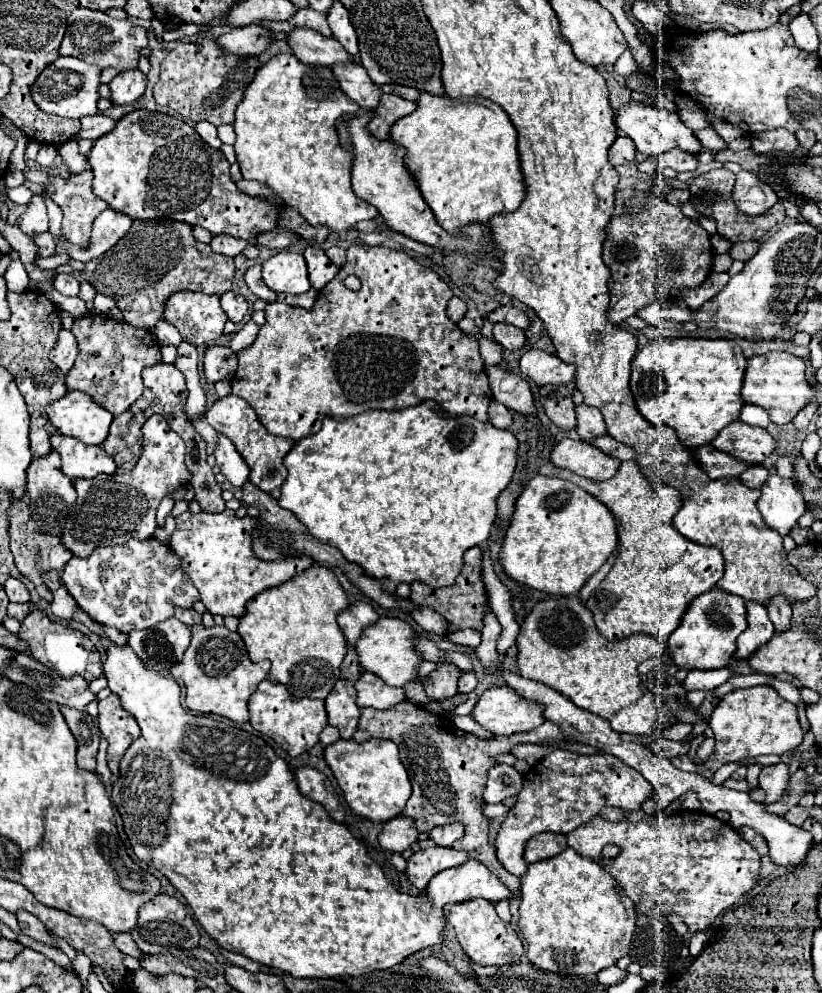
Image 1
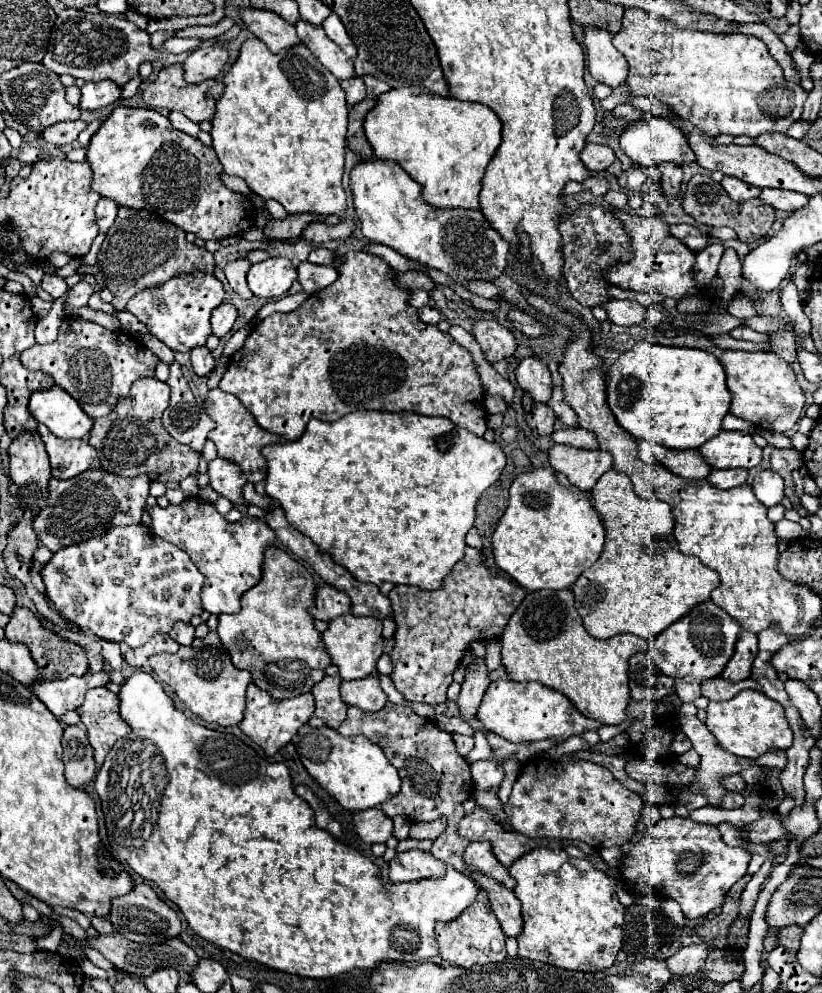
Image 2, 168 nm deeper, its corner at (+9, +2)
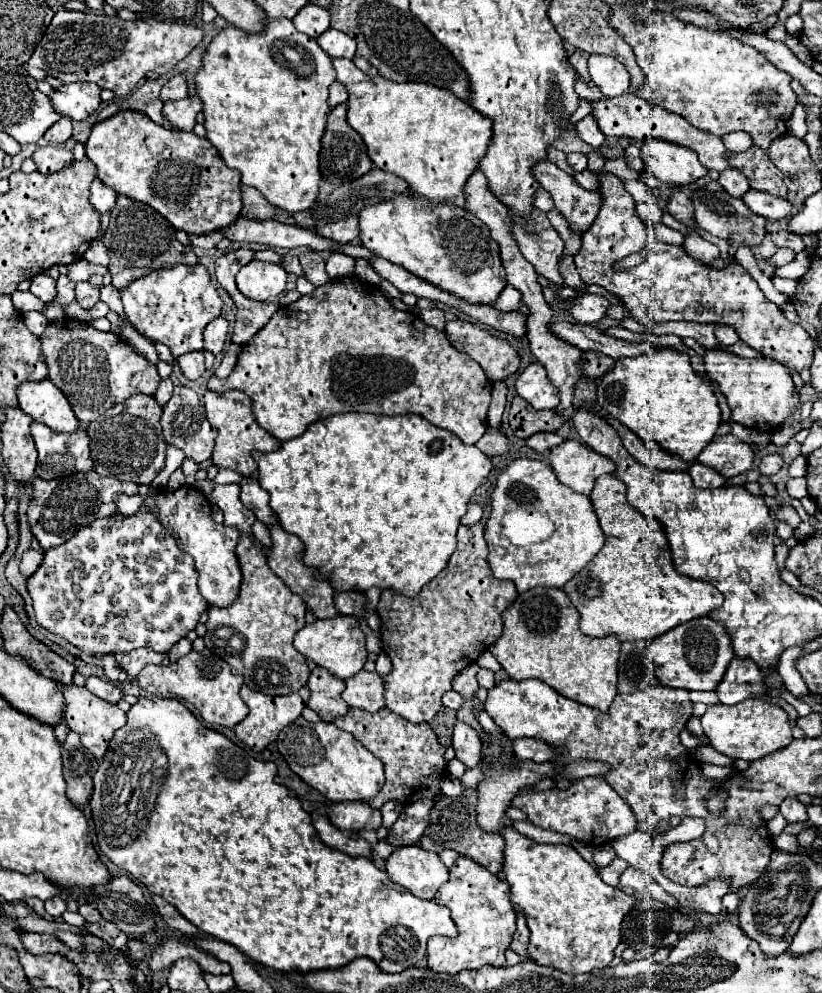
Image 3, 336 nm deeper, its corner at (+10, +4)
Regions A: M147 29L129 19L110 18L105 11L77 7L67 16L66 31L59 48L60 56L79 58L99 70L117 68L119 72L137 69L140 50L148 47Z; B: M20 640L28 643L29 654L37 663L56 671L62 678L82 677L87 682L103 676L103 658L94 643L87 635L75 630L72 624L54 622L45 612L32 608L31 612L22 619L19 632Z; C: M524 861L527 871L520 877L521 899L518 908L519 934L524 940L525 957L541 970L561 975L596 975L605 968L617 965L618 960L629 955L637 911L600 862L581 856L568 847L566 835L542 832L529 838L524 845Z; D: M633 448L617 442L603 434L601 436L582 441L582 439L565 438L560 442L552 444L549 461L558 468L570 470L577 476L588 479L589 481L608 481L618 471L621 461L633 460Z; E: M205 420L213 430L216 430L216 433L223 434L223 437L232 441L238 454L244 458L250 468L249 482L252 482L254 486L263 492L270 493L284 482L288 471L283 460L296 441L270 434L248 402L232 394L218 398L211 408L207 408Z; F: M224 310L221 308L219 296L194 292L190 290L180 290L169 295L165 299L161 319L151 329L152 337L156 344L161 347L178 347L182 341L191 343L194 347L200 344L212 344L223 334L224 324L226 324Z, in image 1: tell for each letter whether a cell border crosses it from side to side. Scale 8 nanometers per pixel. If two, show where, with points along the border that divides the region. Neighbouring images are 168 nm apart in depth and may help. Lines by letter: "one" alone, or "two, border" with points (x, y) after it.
A: one
B: one
C: two, border (569, 847), (546, 859), (540, 859), (527, 864)
D: two, border (584, 442), (590, 443), (620, 461)
E: one
F: two, border (161, 319), (171, 324), (183, 340)

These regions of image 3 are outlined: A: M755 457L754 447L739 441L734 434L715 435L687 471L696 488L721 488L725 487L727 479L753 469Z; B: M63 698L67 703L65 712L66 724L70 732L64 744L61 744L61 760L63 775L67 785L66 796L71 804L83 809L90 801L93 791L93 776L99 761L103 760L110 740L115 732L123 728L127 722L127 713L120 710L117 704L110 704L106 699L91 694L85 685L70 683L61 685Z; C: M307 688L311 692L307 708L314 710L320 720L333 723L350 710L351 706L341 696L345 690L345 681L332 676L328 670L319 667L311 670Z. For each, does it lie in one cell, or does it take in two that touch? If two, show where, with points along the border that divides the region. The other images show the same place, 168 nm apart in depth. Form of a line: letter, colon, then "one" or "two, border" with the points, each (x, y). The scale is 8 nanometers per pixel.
A: two, border (696, 461), (713, 467), (726, 479)
B: two, border (70, 731), (73, 731), (79, 737), (79, 741), (98, 761)
C: one

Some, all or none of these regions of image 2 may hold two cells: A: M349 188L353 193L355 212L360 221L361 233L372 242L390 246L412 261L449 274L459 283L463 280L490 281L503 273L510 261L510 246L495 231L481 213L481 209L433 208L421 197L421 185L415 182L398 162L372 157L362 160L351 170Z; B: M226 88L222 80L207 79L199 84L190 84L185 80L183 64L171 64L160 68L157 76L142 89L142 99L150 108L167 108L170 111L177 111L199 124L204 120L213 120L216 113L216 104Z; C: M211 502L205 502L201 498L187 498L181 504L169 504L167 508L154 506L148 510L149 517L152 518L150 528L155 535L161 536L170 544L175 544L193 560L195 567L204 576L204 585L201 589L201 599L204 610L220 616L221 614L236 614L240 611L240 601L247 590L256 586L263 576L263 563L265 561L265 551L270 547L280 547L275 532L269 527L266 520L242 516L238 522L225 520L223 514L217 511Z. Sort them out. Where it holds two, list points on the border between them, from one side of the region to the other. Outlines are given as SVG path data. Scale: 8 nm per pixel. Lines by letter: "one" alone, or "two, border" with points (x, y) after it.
A: one
B: one
C: one

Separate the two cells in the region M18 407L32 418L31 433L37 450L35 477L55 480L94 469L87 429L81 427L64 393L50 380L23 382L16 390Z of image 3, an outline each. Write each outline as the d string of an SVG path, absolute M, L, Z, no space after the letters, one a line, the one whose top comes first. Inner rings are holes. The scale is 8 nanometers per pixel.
M50 380L23 382L16 390L18 407L32 421L43 422L51 430L74 432L81 427L64 393Z
M33 421L31 433L37 450L35 477L55 480L56 478L70 476L78 472L89 472L89 470L94 469L89 437L85 427L78 427L74 432L61 433L51 430L43 422Z

